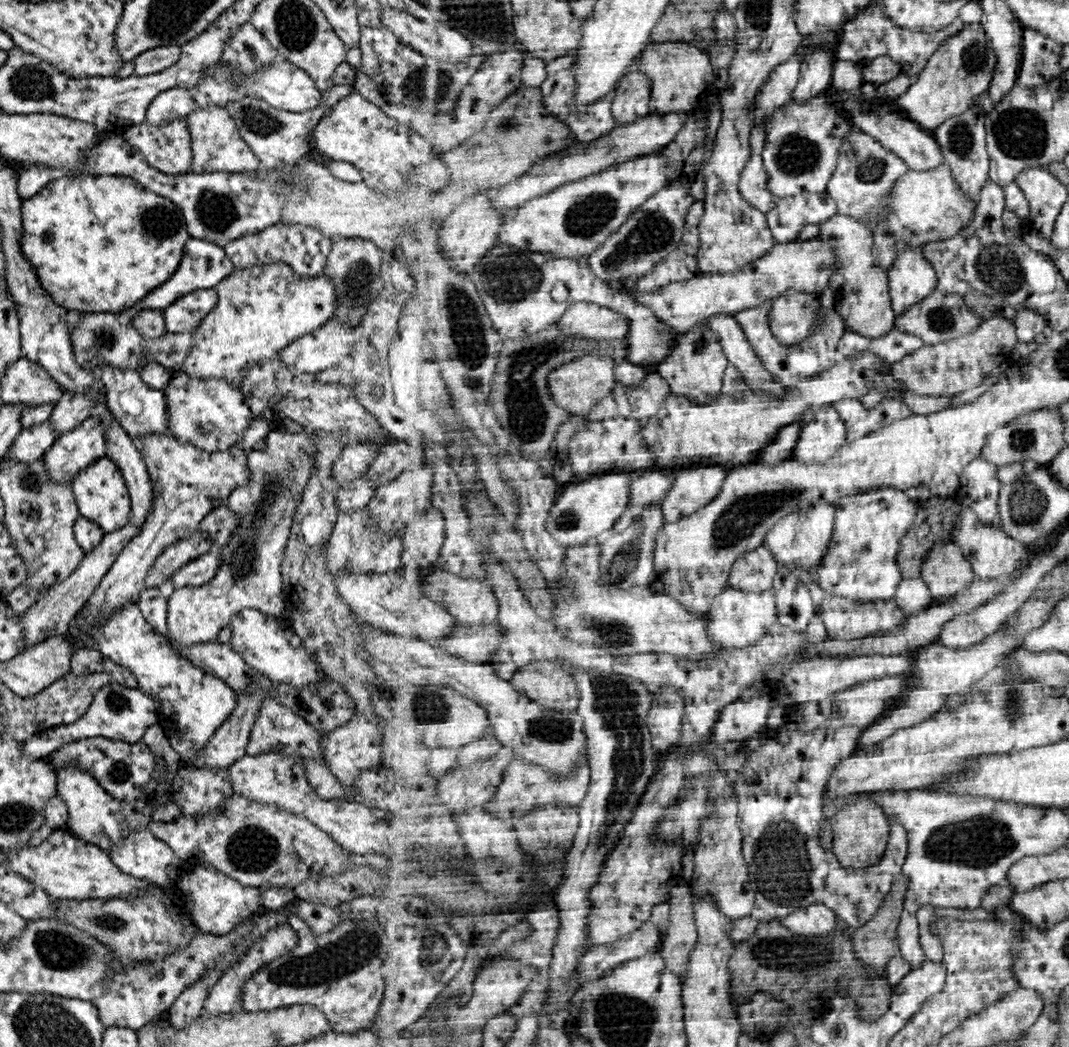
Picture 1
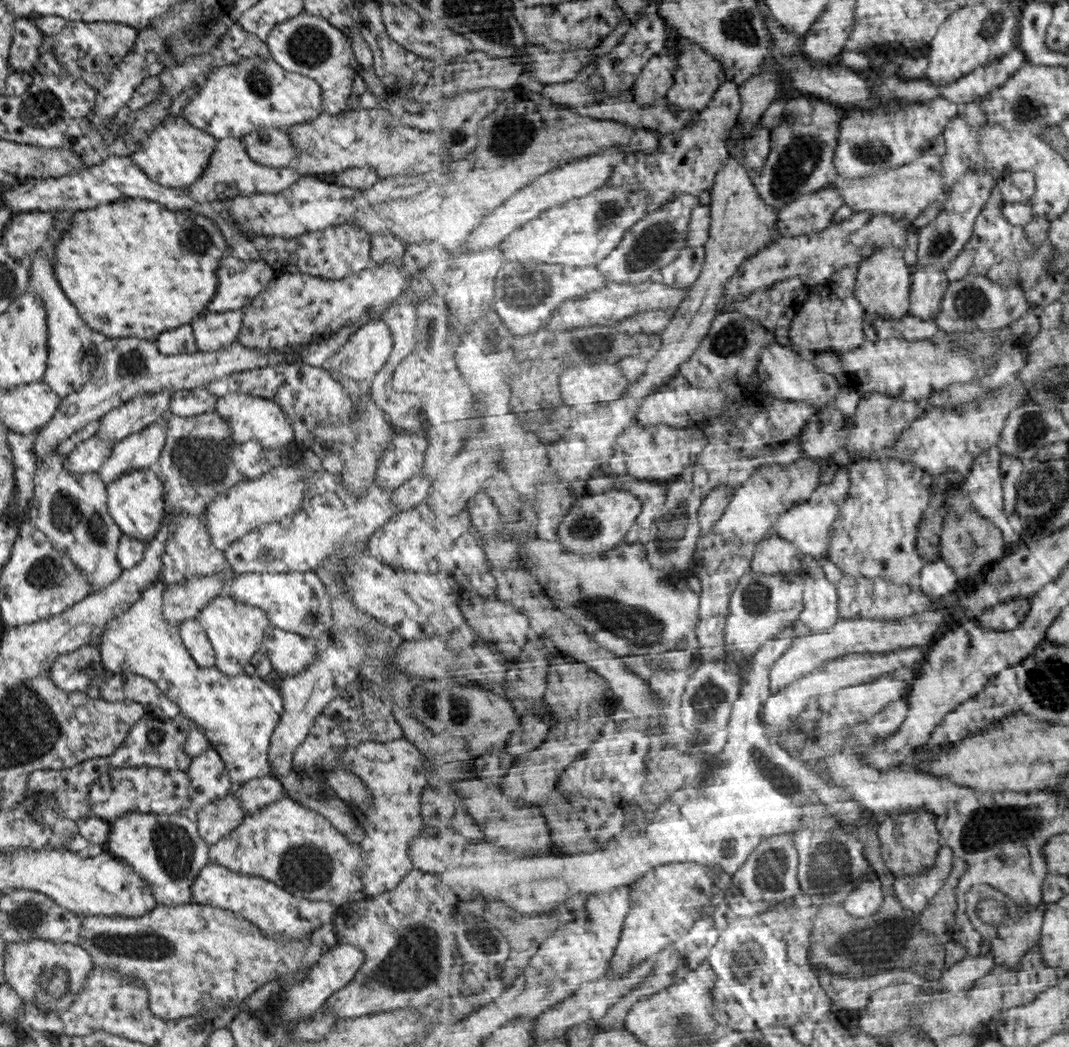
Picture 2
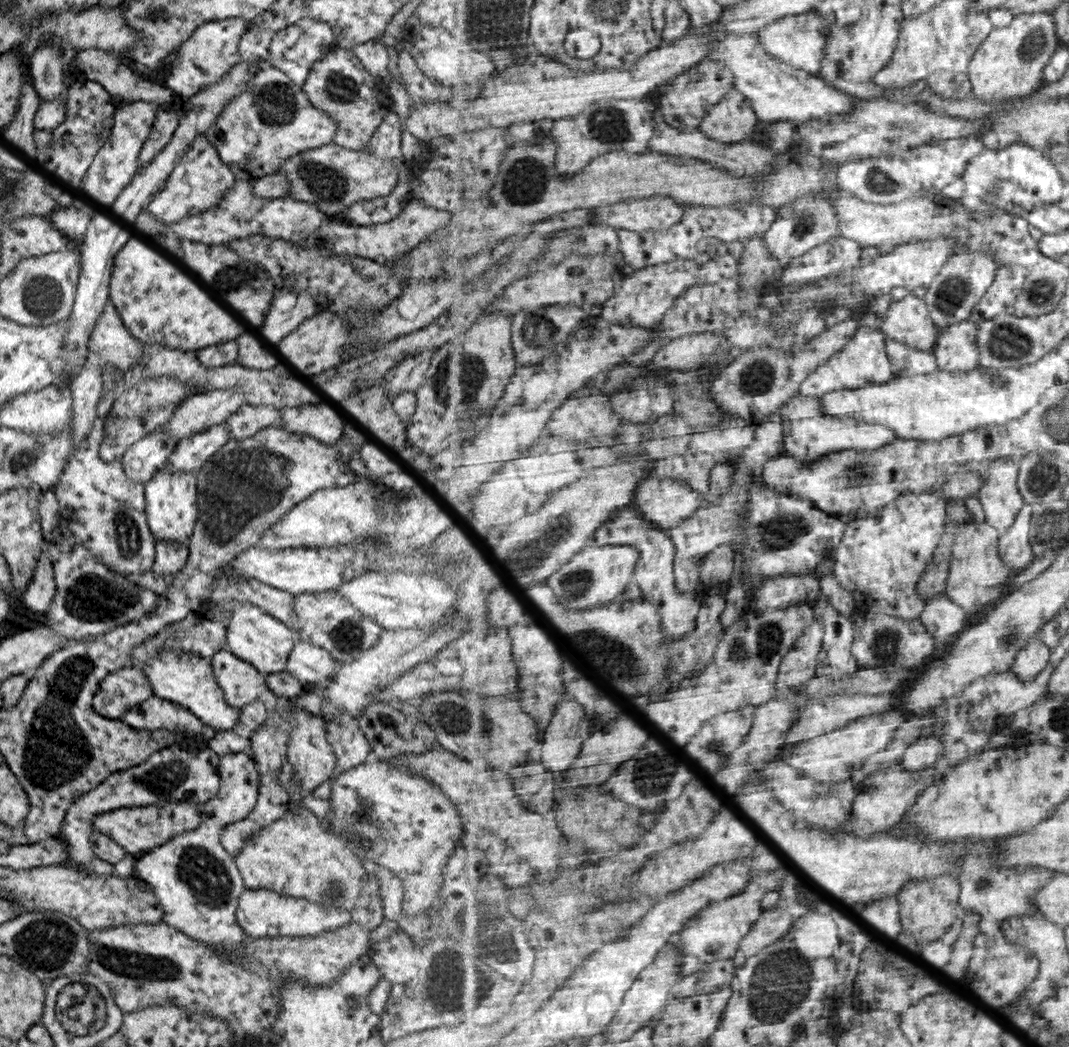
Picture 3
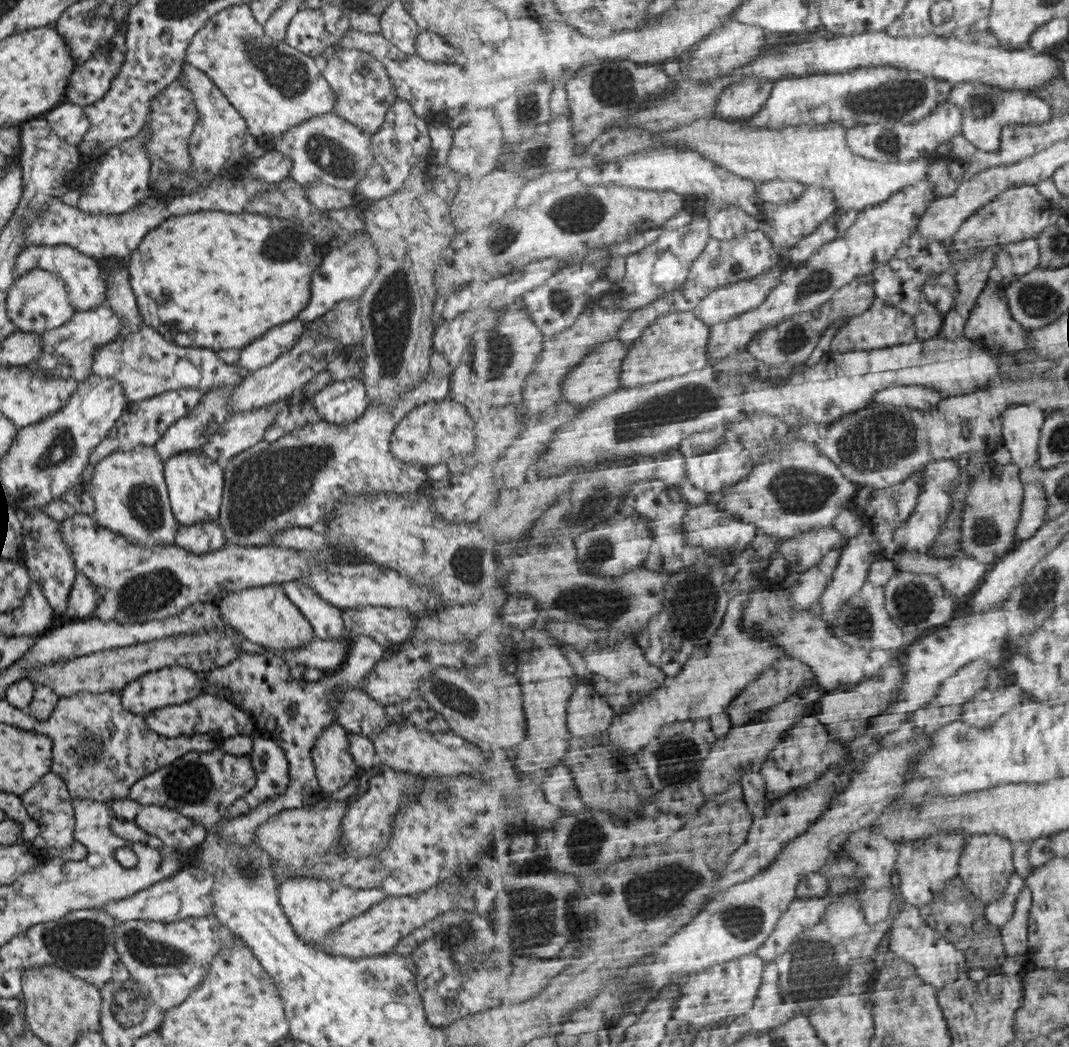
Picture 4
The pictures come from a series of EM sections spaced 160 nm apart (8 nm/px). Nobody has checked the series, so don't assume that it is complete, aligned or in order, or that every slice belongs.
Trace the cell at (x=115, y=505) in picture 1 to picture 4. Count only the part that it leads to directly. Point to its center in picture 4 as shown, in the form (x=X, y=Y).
(x=194, y=483)

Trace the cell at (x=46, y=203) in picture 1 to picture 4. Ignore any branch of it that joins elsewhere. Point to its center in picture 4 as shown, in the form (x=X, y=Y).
(x=204, y=280)

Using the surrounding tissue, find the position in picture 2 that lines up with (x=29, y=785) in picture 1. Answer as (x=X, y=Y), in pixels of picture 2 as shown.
(x=73, y=815)

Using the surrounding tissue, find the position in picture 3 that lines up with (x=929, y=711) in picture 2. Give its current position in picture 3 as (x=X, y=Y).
(x=944, y=752)

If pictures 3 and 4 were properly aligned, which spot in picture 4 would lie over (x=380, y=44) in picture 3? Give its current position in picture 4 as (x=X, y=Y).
(x=390, y=22)

